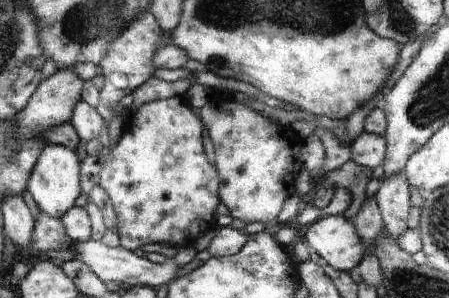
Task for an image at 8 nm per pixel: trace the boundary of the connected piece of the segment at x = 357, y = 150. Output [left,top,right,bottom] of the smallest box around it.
[351,132,387,169]

